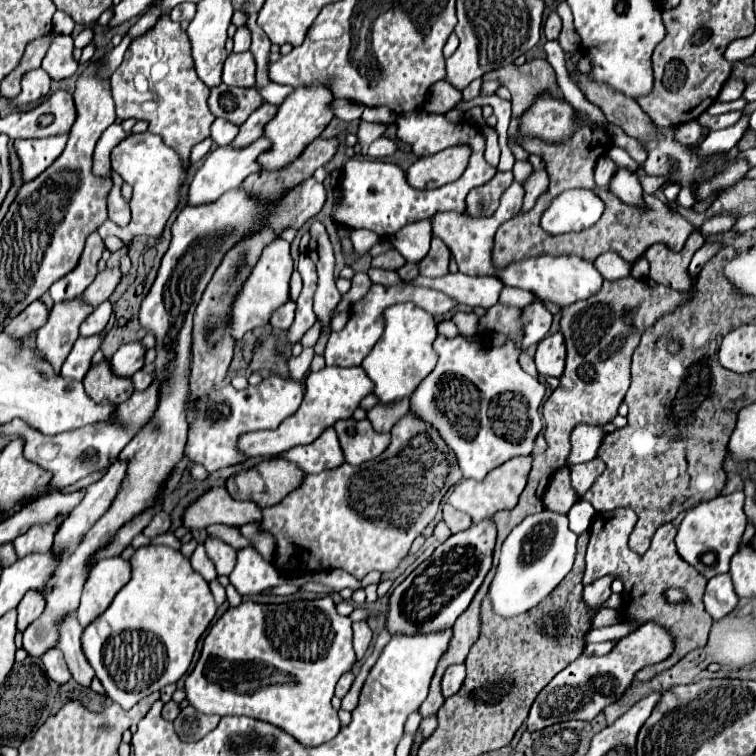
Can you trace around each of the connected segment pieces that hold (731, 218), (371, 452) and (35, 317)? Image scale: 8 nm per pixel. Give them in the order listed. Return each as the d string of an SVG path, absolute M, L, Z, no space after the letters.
M718 214L718 216L712 216L708 218L704 224L702 224L702 232L704 234L718 234L718 232L726 232L734 226L734 222L738 220L736 214Z
M364 418L360 422L340 420L334 424L348 464L362 464L380 456L390 446L390 434L378 434Z
M36 300L5 325L4 331L16 338L24 338L36 332L46 322L46 316L48 316L48 308L40 300Z

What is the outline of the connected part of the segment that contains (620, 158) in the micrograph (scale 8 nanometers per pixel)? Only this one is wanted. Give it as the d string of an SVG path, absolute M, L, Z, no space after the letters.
M612 146L612 148L608 150L608 156L614 160L616 166L624 166L626 170L634 170L634 172L636 172L636 170L642 168L636 160L632 160L632 158L628 156L626 150L622 150L622 148L618 148L618 146Z

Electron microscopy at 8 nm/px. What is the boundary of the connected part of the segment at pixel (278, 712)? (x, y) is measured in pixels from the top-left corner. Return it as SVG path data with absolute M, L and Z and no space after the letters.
M330 596L318 600L294 600L286 604L242 602L208 632L200 660L186 678L186 698L202 714L250 716L292 734L302 746L320 746L340 732L340 720L330 704L338 678L356 662L352 654L350 618L340 616Z

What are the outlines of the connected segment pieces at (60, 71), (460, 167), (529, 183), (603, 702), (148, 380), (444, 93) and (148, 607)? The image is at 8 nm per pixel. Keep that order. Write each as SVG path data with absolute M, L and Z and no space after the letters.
M54 36L42 68L52 80L70 78L78 70L78 62L72 58L72 36Z
M454 146L430 158L416 160L406 170L408 184L412 188L438 188L450 184L462 176L464 168L468 166L468 156L470 156L468 146Z
M534 170L534 172L522 182L522 188L530 188L530 190L526 190L526 196L524 196L523 199L521 213L524 213L528 212L528 210L534 206L536 198L548 188L548 174L546 174L546 170Z
M644 624L630 636L618 640L614 650L606 656L578 656L572 664L568 664L562 672L558 672L536 696L530 714L526 718L526 726L530 732L542 730L544 726L552 726L564 720L594 720L606 706L618 702L622 694L632 684L638 670L650 664L658 664L666 660L674 650L674 638L670 630L664 630L660 624Z
M138 370L134 376L132 376L132 382L134 382L134 390L146 390L150 384L152 384L152 374L144 372L144 370Z
M440 80L440 82L436 82L432 86L430 96L428 96L426 104L424 104L424 110L432 112L432 114L446 114L460 100L462 100L462 94L454 86L450 86L446 80Z
M144 546L138 548L130 560L132 580L116 594L104 614L92 620L82 632L82 650L88 664L94 668L96 678L102 682L108 698L118 702L124 710L132 708L138 700L162 690L164 686L178 682L188 670L198 638L210 626L216 614L216 602L208 588L208 582L190 566L178 550L170 546Z

